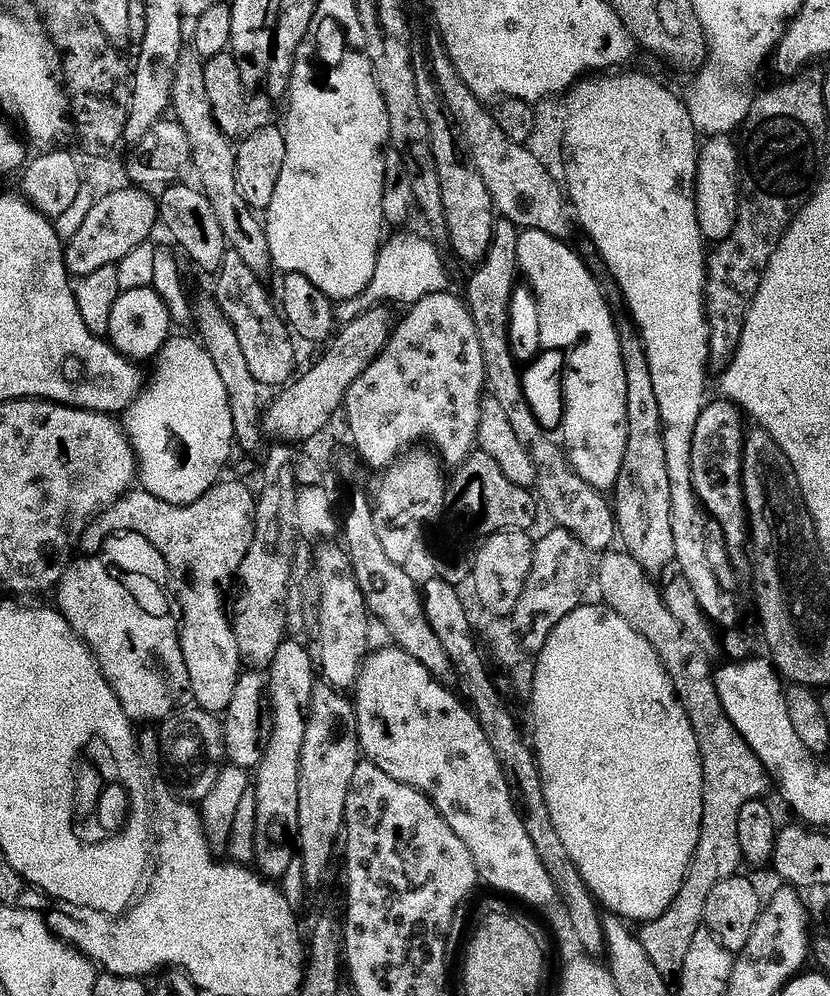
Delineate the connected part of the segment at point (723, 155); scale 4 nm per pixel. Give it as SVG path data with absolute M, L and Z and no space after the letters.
M728 136L711 137L701 149L697 168L696 212L699 230L707 241L714 244L725 240L733 232L742 197L742 154L731 140Z

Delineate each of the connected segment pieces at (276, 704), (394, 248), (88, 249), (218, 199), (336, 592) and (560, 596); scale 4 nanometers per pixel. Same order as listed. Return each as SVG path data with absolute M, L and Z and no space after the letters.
M296 638L285 639L274 654L274 662L267 669L267 693L270 697L272 733L260 767L254 772L254 789L257 796L256 848L254 864L259 875L265 878L284 876L294 864L294 841L298 826L298 778L302 742L306 738L306 718L312 690L318 676L312 673L314 656L300 645Z
M389 235L383 241L374 276L364 291L362 300L365 305L408 304L408 306L414 306L430 294L449 291L448 268L444 265L439 250L436 249L439 247L431 239L423 240L420 236L391 236Z
M131 186L99 197L78 232L67 241L64 265L69 277L79 278L102 270L102 266L119 264L134 248L147 243L159 223L159 203L145 189Z
M184 50L180 56L177 66L177 74L174 78L171 111L174 118L182 126L182 130L186 130L186 134L190 138L190 150L192 158L191 167L196 167L196 176L198 187L204 193L210 206L214 206L214 214L218 214L218 226L222 226L222 234L228 241L228 247L231 251L238 254L238 258L242 258L242 262L246 262L246 266L250 266L250 270L256 276L263 277L264 272L273 271L272 255L270 254L270 244L268 242L268 230L263 219L260 220L257 213L246 202L246 198L242 198L242 190L238 190L238 174L236 173L236 149L237 145L228 137L224 131L218 126L218 122L214 118L214 110L210 104L210 97L206 94L206 74L204 73L204 61L191 50Z
M334 542L321 545L315 551L316 577L320 580L320 606L318 608L318 632L320 634L320 656L318 652L318 662L322 664L321 675L325 683L331 684L334 688L341 690L351 689L360 674L364 661L370 652L370 622L372 623L371 613L368 611L368 604L361 586L356 579L356 573L351 567L351 560L347 551Z
M553 527L552 532L535 541L532 569L524 587L524 597L518 602L514 623L529 653L539 653L550 634L573 610L585 603L584 591L594 580L594 560L588 551L565 528Z

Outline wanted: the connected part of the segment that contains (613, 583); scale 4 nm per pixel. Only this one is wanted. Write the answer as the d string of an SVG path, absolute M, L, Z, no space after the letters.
M616 551L605 553L598 562L596 584L600 586L601 601L632 629L640 632L660 656L687 710L691 728L698 738L699 754L703 758L703 814L699 844L692 864L674 902L658 919L647 921L638 932L643 949L655 969L665 978L670 978L680 972L694 935L702 930L706 902L713 888L739 873L738 868L744 861L738 840L738 816L744 804L765 795L768 784L770 788L770 778L757 754L734 727L722 706L714 665L706 654L705 645L673 616L665 603L663 591L651 581L653 579L641 564L627 551Z

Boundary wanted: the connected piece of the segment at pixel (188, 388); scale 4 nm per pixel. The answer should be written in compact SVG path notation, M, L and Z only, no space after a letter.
M176 334L164 343L164 348L161 349L159 356L155 357L154 365L156 364L156 369L153 370L152 376L150 372L150 379L147 381L146 387L141 391L140 395L137 396L136 401L122 413L123 430L128 435L128 441L131 442L133 450L136 451L138 480L142 485L143 491L162 498L162 502L170 502L171 504L193 504L204 497L221 479L220 471L223 470L224 463L231 458L232 450L234 451L234 441L236 439L234 421L230 412L230 401L227 397L225 387L222 386L221 379L218 378L217 367L211 362L210 354L207 353L200 340L192 336L191 338Z

